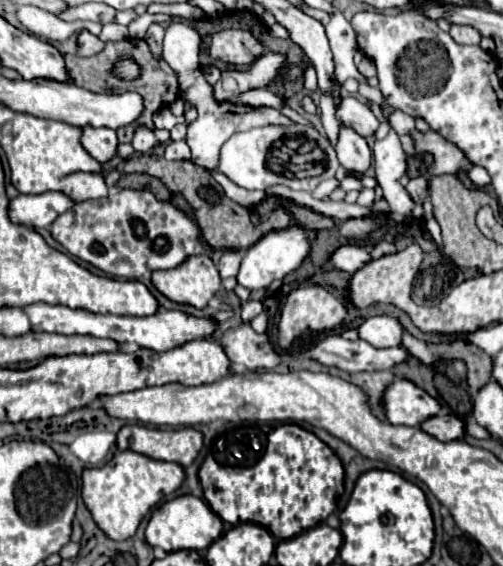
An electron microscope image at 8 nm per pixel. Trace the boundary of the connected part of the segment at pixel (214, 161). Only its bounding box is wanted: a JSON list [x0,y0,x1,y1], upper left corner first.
[163,23,293,169]

